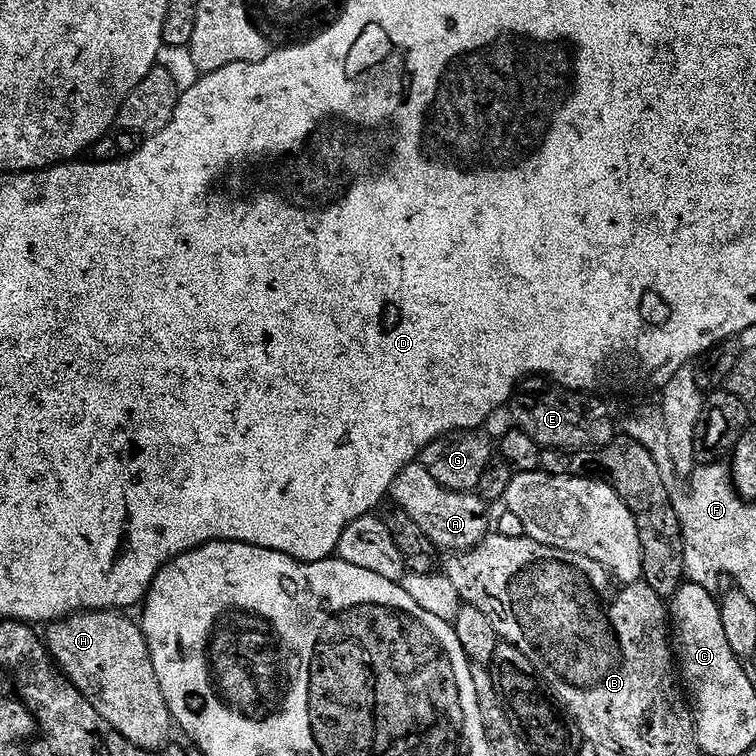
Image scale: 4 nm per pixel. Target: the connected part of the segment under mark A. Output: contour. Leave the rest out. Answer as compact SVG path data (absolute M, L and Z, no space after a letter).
M420 463L407 464L396 476L390 493L394 503L418 524L422 534L445 552L469 551L490 532L490 518L475 491L455 492L444 488L424 469Z

